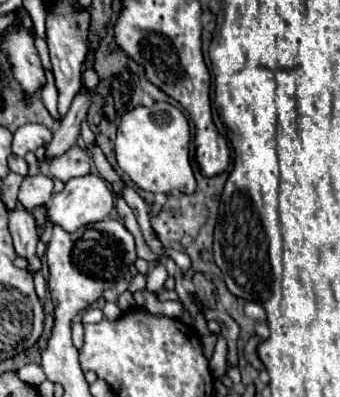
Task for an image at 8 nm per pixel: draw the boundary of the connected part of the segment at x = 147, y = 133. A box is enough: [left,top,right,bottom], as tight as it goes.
[116,102,196,194]

